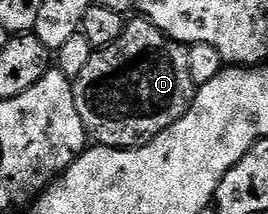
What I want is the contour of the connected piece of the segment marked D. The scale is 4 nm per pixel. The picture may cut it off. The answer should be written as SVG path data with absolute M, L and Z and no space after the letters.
M138 18L126 21L121 38L109 46L92 51L85 70L74 77L75 101L88 133L104 148L140 148L155 136L172 128L195 100L197 86L189 74L187 48L172 40L152 20Z

